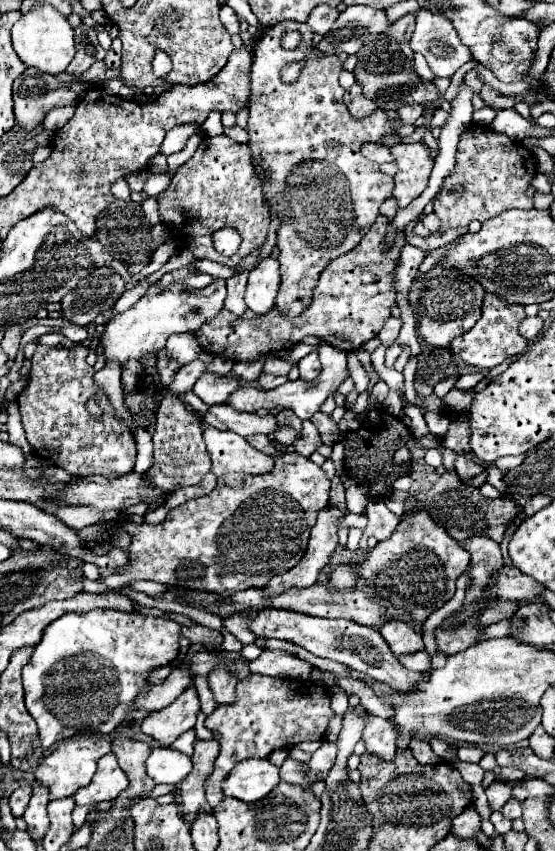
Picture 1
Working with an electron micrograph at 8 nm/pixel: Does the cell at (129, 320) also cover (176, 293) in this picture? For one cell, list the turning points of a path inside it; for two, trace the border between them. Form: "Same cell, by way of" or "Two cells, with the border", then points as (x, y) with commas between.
Same cell, by way of (157, 312)

